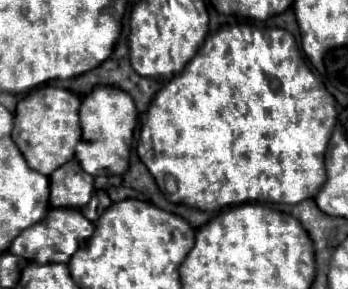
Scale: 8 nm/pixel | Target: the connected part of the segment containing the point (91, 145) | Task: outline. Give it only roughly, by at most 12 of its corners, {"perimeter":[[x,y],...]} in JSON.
{"perimeter":[[96,86],[80,106],[76,160],[88,174],[128,170],[130,94]]}

